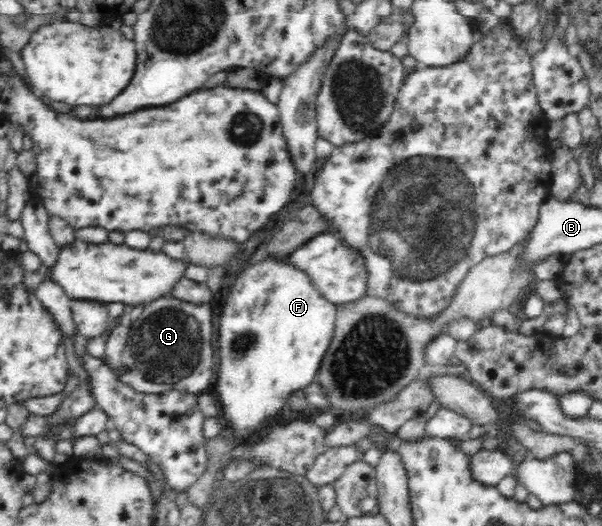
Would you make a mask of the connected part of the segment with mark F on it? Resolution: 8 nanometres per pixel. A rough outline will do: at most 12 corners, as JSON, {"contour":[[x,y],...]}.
{"contour":[[289,256],[219,307],[225,422],[247,435],[315,379],[340,305]]}

